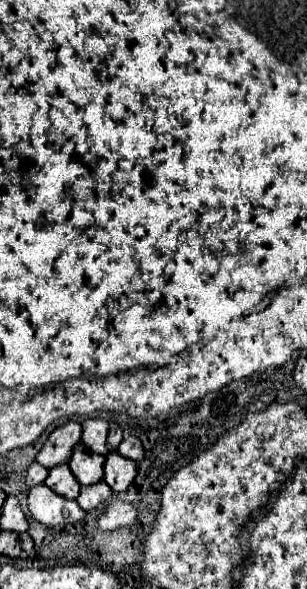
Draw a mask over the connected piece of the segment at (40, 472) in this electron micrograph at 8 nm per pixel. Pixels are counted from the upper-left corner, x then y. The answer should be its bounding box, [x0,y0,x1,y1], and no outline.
[25,461,49,487]

